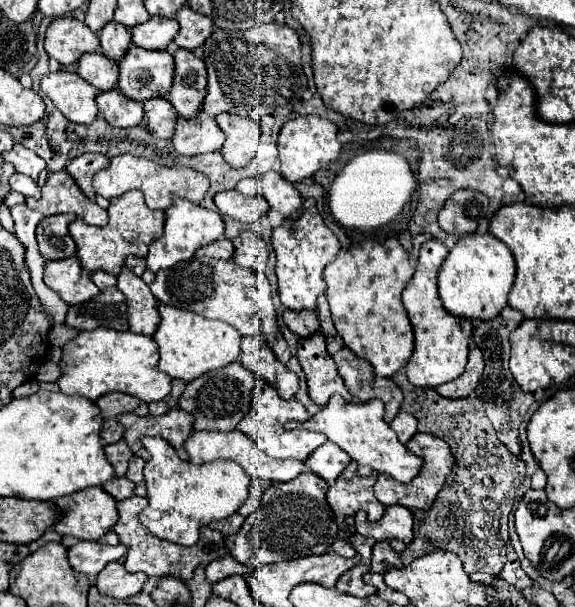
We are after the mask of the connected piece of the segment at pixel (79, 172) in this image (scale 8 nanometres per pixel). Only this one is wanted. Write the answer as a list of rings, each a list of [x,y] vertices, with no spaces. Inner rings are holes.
[[[85,153],[85,155],[79,155],[77,159],[71,159],[65,169],[79,183],[81,191],[93,201],[95,191],[93,191],[93,185],[91,185],[91,177],[95,175],[95,171],[99,171],[101,167],[107,167],[107,165],[109,165],[109,159],[105,155],[101,155],[101,153]]]

